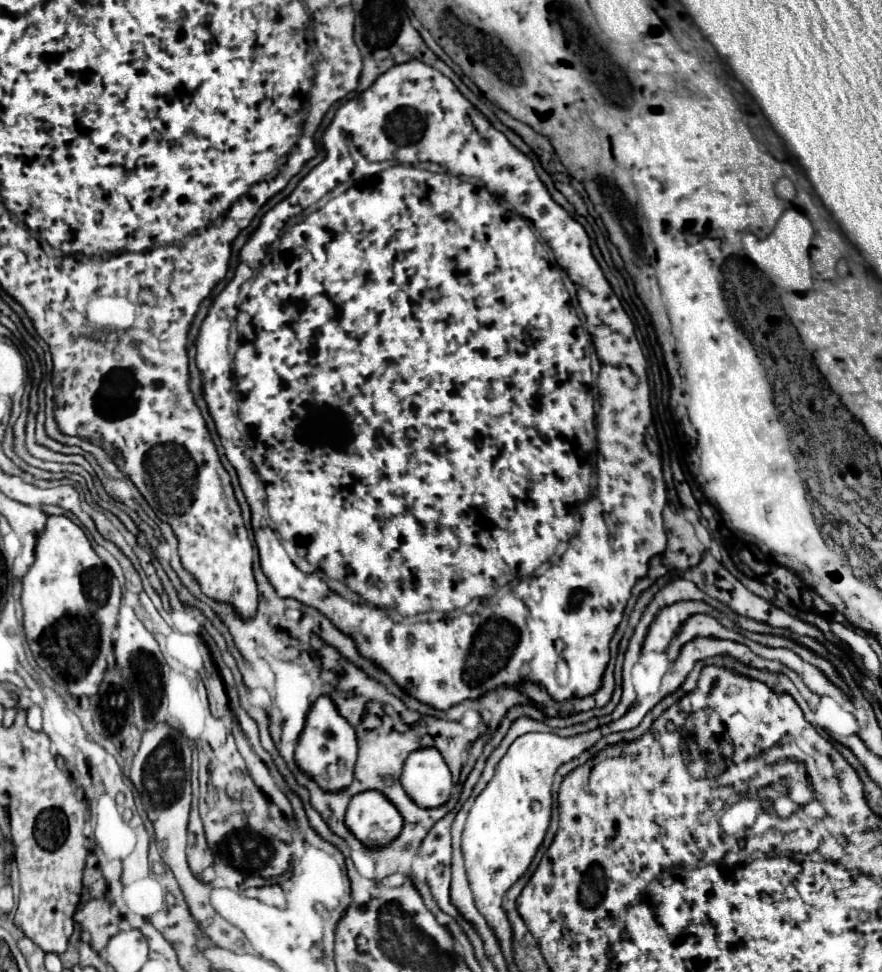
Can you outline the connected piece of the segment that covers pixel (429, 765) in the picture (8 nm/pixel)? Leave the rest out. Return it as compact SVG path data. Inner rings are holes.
M419 748L405 760L401 784L405 792L423 808L443 806L451 792L451 772L437 748Z

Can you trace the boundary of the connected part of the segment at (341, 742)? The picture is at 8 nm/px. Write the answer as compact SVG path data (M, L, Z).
M323 694L311 706L305 728L297 740L295 760L325 790L337 792L351 784L353 768L355 768L355 760L357 760L357 734L355 734L355 728L339 714L339 708L331 700L331 696Z

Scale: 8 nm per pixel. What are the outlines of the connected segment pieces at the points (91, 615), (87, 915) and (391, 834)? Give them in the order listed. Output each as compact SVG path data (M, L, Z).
M49 516L43 532L37 536L35 562L23 578L23 594L21 594L21 604L25 612L23 622L25 622L27 642L31 646L37 664L57 682L65 678L69 692L77 698L93 696L99 692L99 684L107 668L107 654L109 648L113 646L111 636L117 624L119 602L121 602L119 580L97 556L83 528L79 528L67 516Z
M105 898L89 900L81 910L75 912L75 922L83 926L85 932L91 936L91 946L101 952L109 938L119 932L119 914Z
M367 790L351 798L345 824L363 844L385 846L399 836L403 818L387 796L383 796L383 792Z

